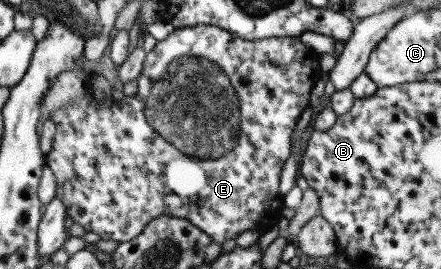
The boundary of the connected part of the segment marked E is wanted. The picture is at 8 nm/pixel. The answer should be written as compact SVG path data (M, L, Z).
M198 24L174 28L154 48L145 53L143 67L137 78L136 94L123 96L119 102L96 101L92 94L87 93L84 101L74 100L65 109L51 114L50 121L55 127L52 147L45 155L45 167L50 168L56 181L56 197L66 206L66 217L69 223L81 225L86 232L98 234L98 237L122 243L136 237L150 219L160 215L185 219L205 233L212 240L221 244L226 239L235 238L242 231L253 229L262 234L276 225L283 208L278 192L280 169L290 151L290 135L295 128L298 117L310 103L310 91L323 75L319 69L320 55L309 49L296 36L242 39L228 30L215 25Z

